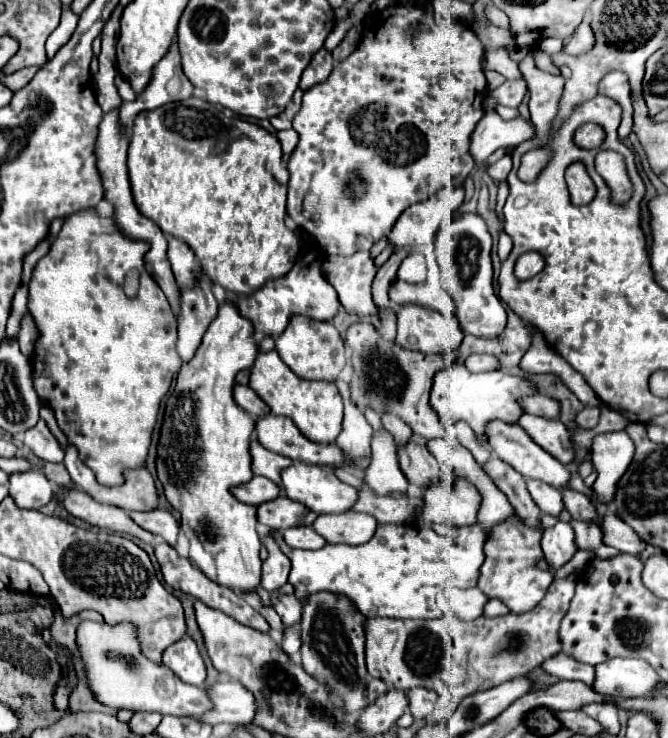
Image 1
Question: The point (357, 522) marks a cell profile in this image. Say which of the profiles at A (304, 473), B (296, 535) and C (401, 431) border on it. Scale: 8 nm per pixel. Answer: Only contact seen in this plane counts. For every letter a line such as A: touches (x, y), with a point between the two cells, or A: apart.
A: touches (334, 514)
B: touches (319, 534)
C: apart

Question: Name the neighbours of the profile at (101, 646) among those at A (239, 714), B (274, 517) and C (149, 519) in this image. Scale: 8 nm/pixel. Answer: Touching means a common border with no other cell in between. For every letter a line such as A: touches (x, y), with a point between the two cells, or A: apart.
A: touches (209, 701)
B: apart
C: apart

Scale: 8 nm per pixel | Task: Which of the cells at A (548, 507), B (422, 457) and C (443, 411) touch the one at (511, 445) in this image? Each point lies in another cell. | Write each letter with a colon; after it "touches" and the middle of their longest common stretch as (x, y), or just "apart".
A: touches (544, 482)
B: apart
C: touches (493, 420)

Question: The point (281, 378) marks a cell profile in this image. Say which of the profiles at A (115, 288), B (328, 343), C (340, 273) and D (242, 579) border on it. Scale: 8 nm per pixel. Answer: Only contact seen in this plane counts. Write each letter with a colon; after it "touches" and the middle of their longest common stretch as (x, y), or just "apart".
A: apart
B: touches (296, 373)
C: apart
D: touches (254, 361)

